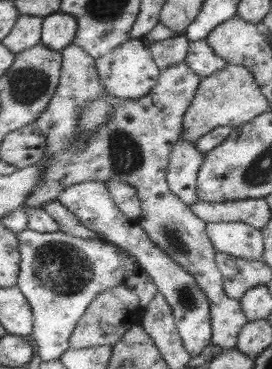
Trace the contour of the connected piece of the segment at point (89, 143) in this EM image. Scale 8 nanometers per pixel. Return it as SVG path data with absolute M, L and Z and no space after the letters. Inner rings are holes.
M72 43L63 51L63 67L61 80L55 97L48 105L47 111L40 115L36 121L36 127L47 139L46 153L42 162L38 163L42 169L42 178L36 186L34 193L27 199L24 208L42 208L45 203L55 202L59 195L71 185L87 181L112 181L123 180L139 190L139 198L143 202L143 214L136 220L137 223L150 235L150 240L155 241L160 249L163 249L175 259L186 271L190 271L192 277L199 286L207 292L211 300L211 324L213 338L211 343L222 348L236 346L239 342L240 332L247 325L249 319L243 312L243 304L239 299L232 299L224 289L224 276L216 261L217 249L207 233L207 221L200 219L191 206L171 190L167 180L167 170L171 159L172 147L180 140L183 134L184 117L190 109L190 103L194 101L196 92L199 91L203 77L198 75L185 61L171 65L161 71L155 90L144 98L122 99L112 96L108 88L104 86L100 77L96 60L79 44ZM92 101L106 101L112 111L112 119L104 122L96 131L90 134L80 132L80 119L83 118L84 109Z

